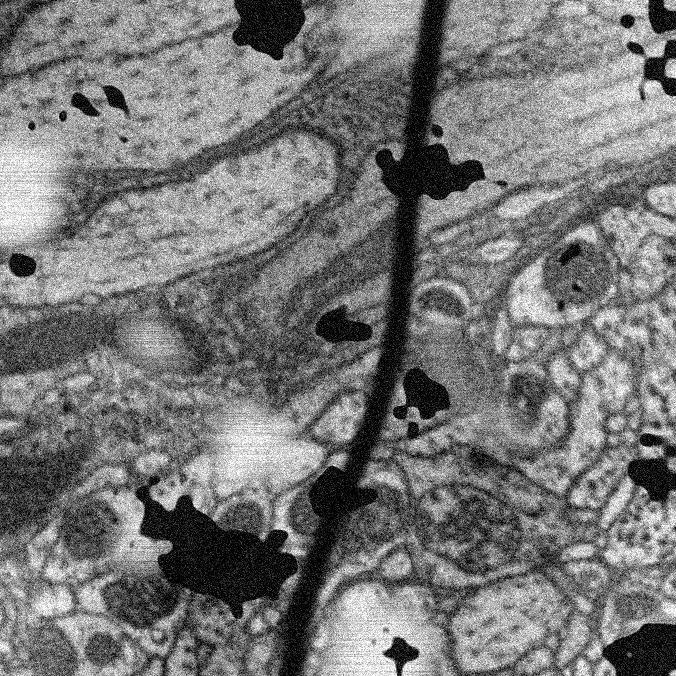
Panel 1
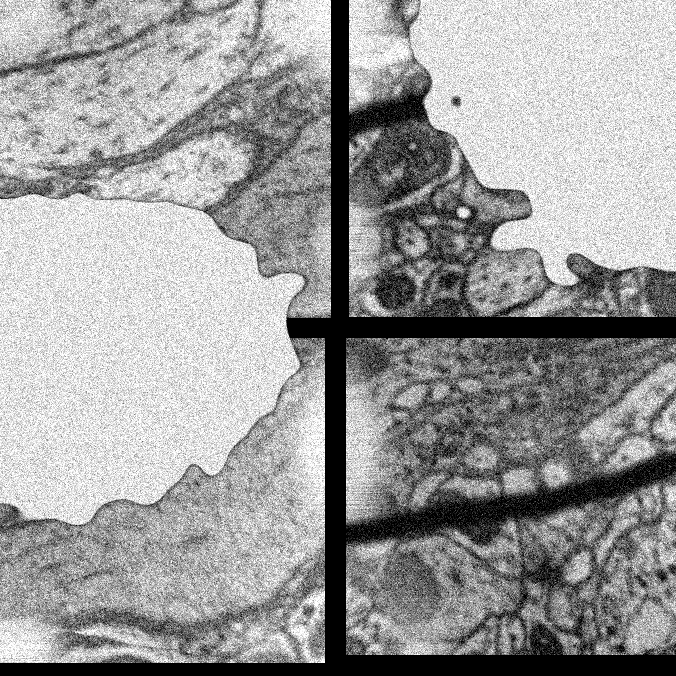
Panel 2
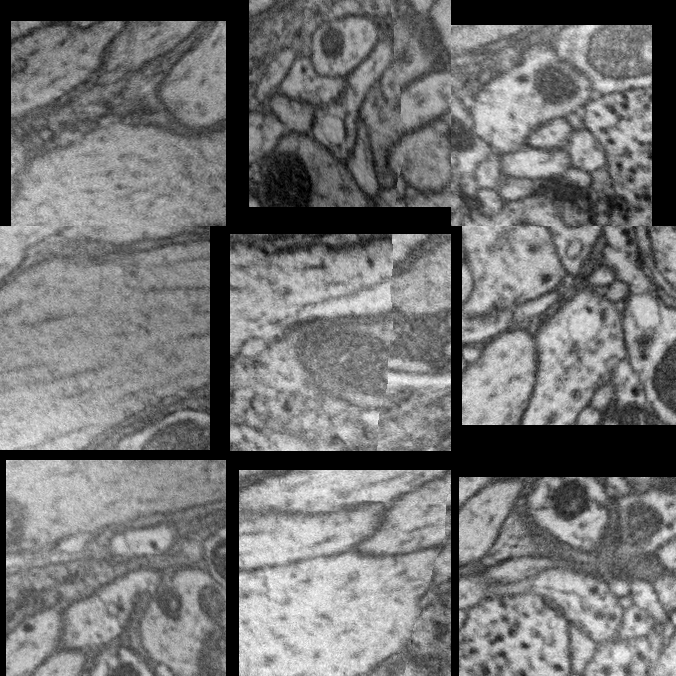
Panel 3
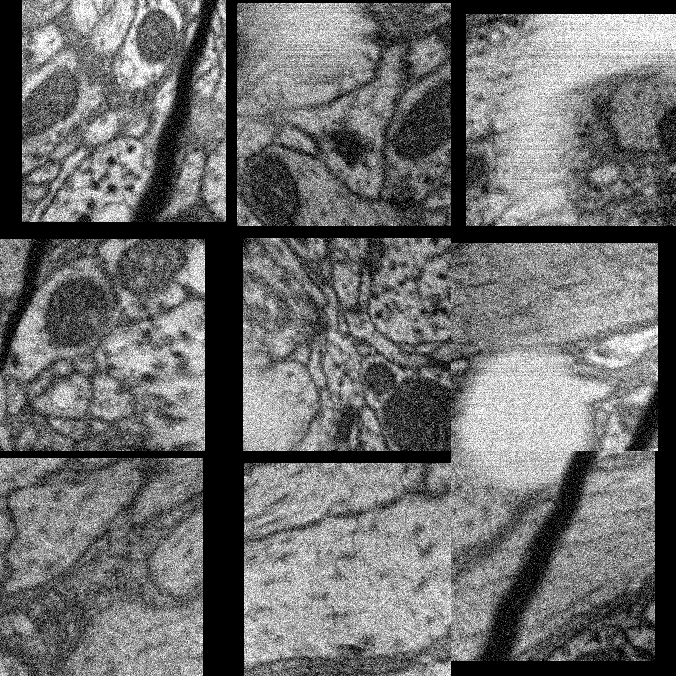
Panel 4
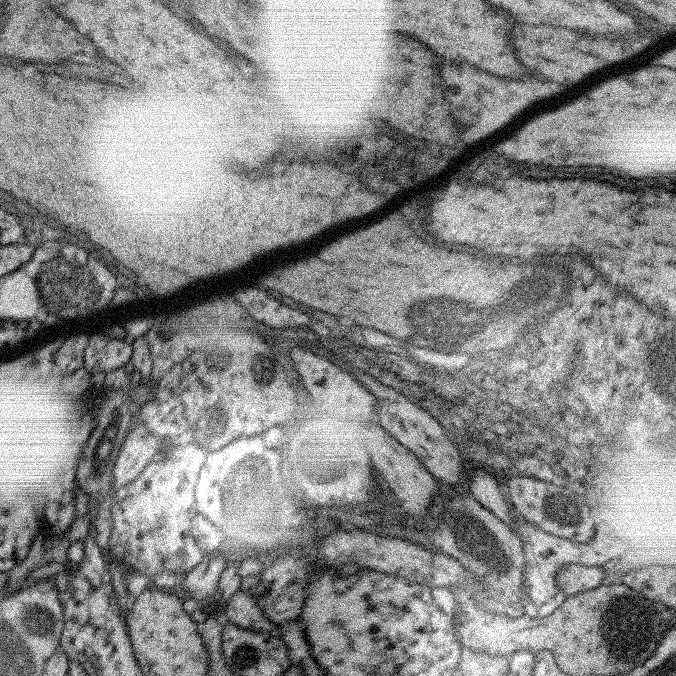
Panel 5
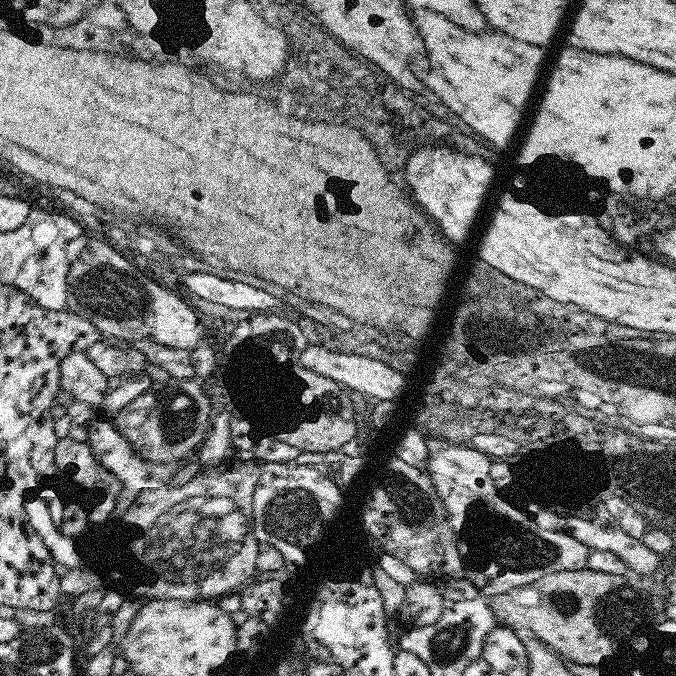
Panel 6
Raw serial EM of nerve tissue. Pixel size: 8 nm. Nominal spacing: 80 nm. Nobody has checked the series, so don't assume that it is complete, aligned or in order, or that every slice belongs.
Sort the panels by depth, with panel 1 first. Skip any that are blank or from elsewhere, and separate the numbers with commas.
1, 6, 2, 4, 5, 3

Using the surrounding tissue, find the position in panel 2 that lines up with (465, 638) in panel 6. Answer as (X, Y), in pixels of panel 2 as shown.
(534, 636)

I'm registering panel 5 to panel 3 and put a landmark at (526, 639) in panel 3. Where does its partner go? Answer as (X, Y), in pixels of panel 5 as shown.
(369, 618)

